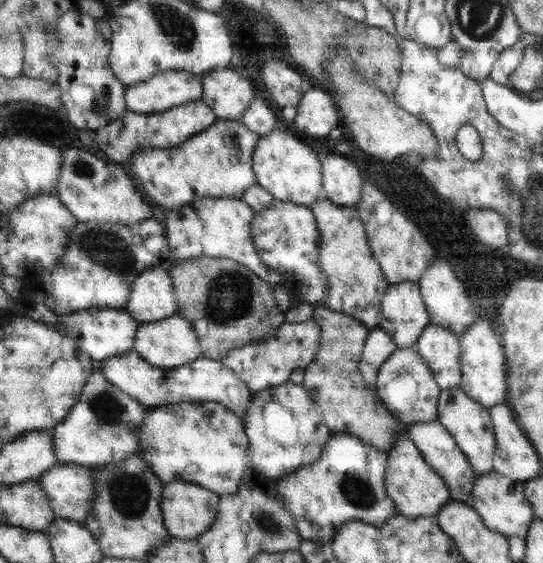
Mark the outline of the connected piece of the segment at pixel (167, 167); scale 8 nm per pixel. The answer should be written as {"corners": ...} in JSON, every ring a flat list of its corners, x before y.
{"corners":[[217,119,207,130,194,134,186,141,176,147,162,149,161,147,141,147,129,163,125,165,132,169,144,187,147,199,157,207,158,213,176,210,185,203,195,199,208,197,220,199,241,199,243,193,257,183,257,179,252,169,253,153,257,144,258,136,252,133,241,121,222,121]]}

